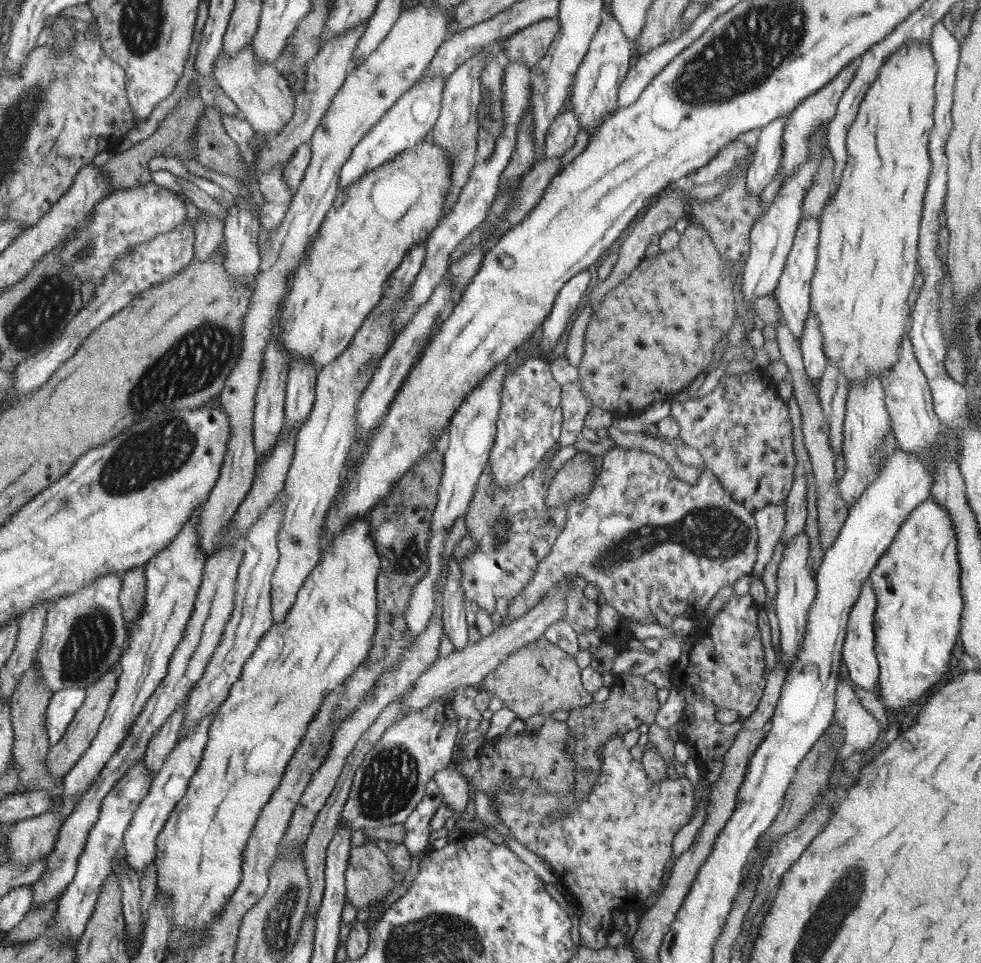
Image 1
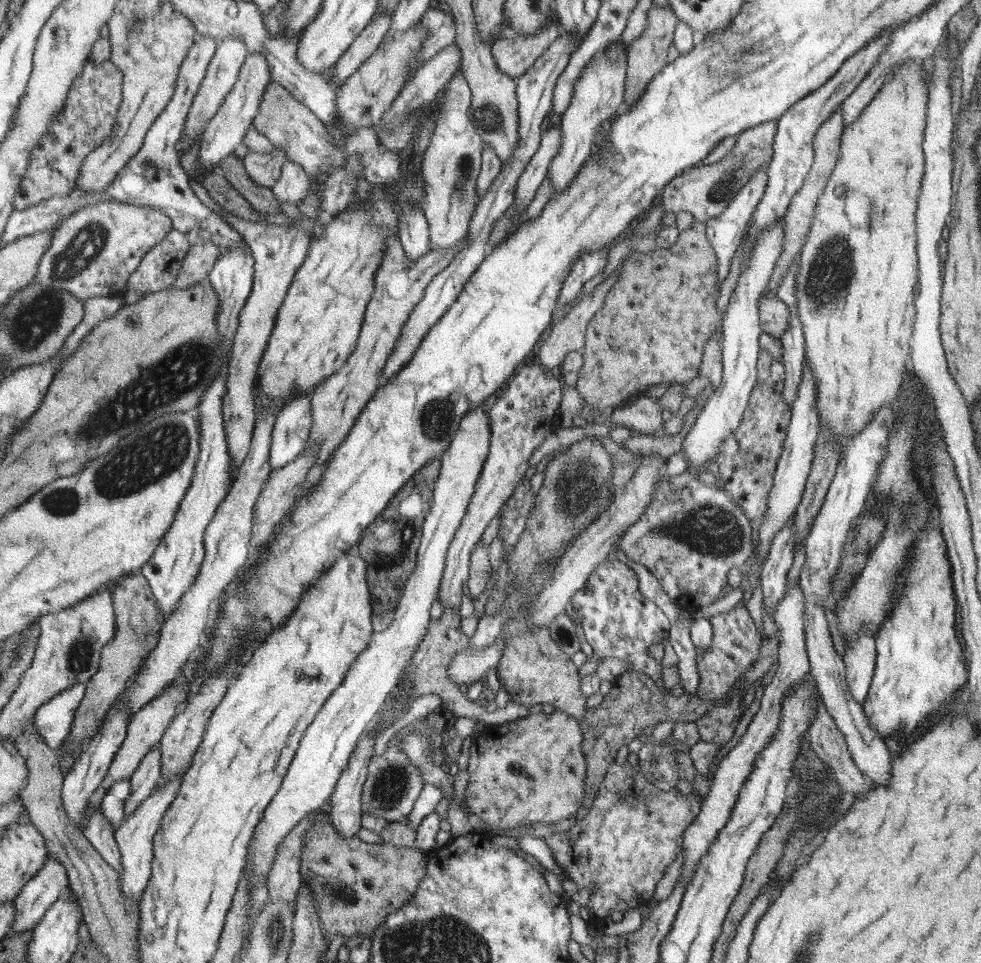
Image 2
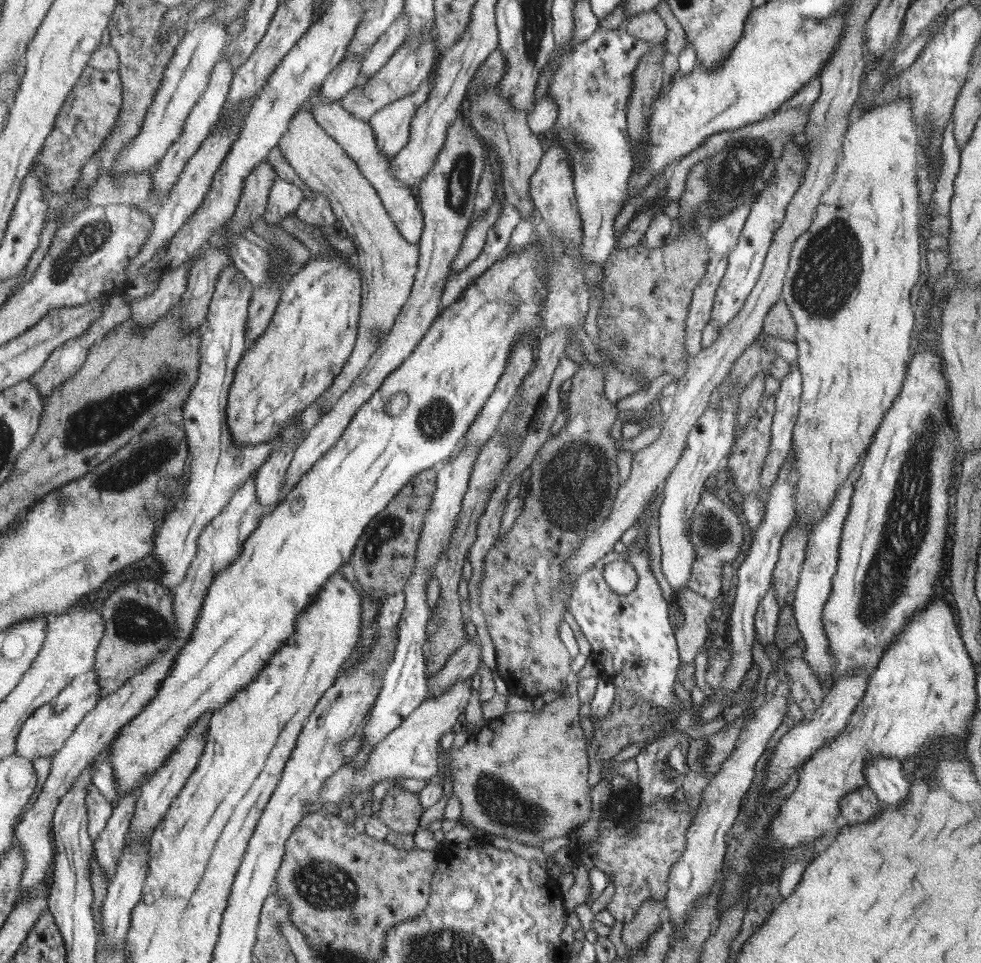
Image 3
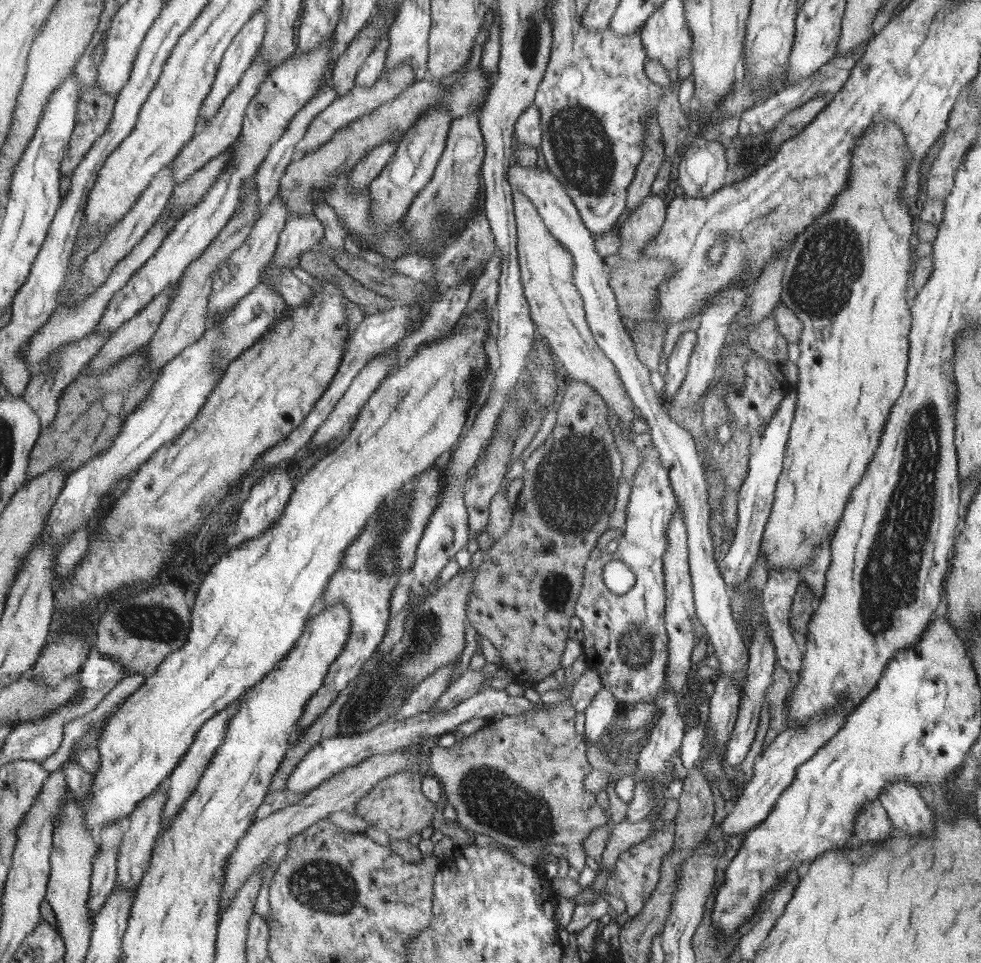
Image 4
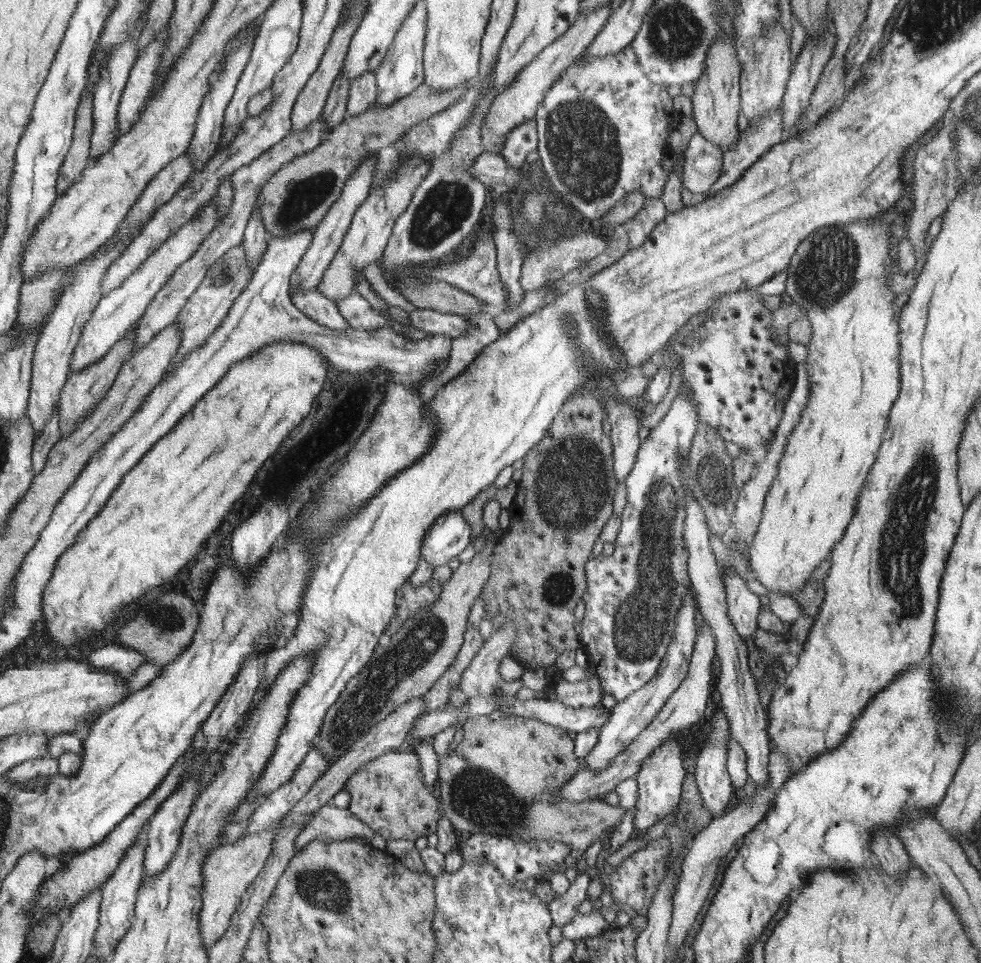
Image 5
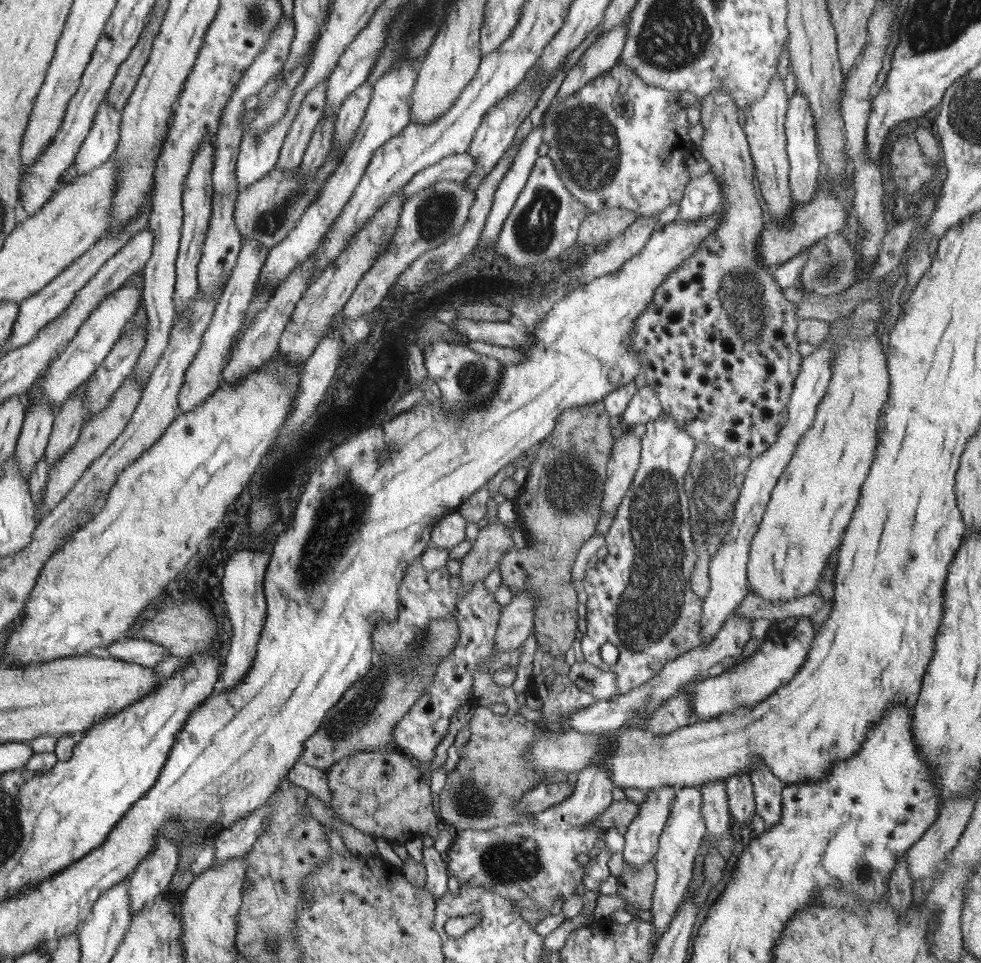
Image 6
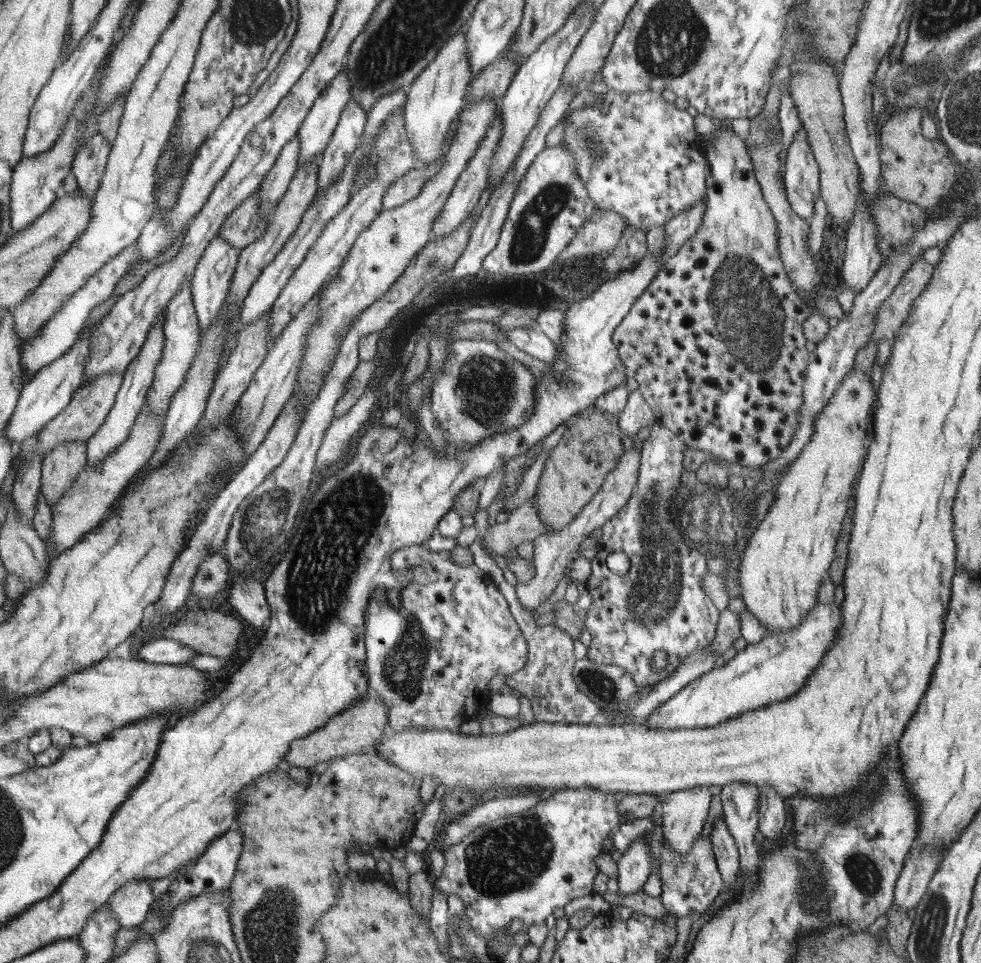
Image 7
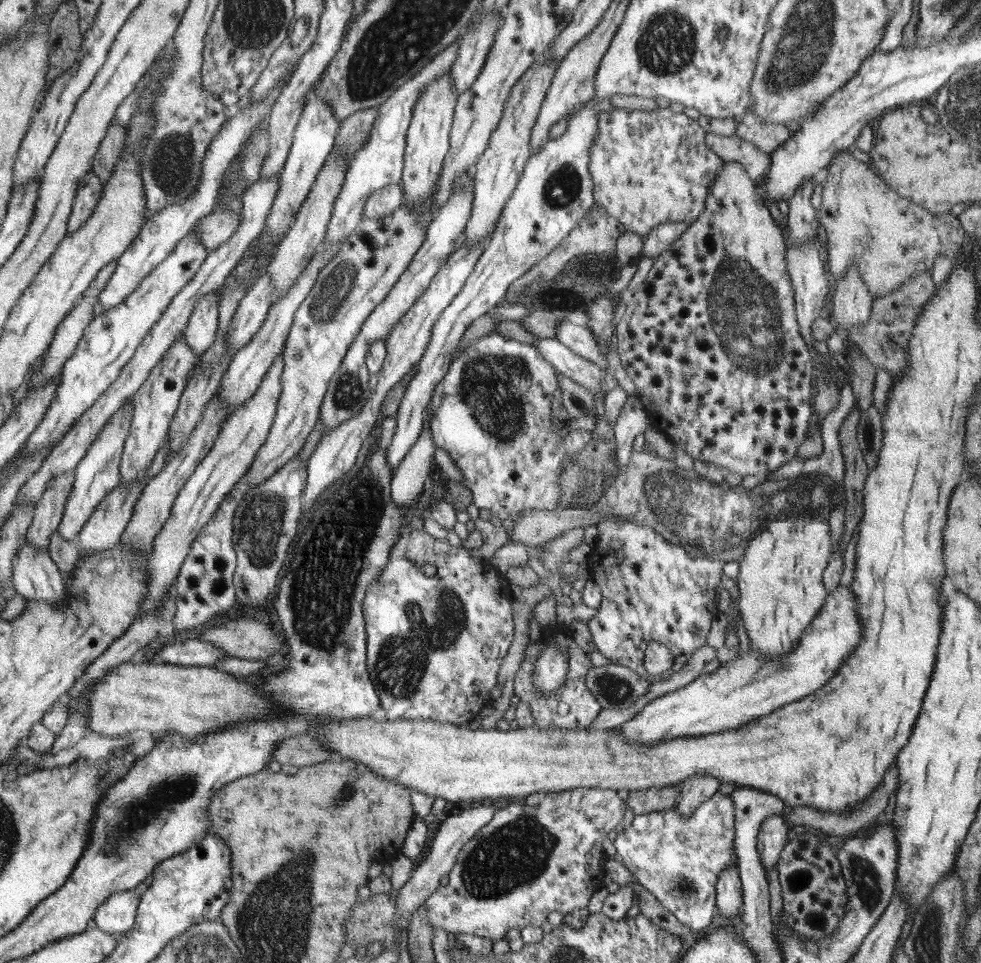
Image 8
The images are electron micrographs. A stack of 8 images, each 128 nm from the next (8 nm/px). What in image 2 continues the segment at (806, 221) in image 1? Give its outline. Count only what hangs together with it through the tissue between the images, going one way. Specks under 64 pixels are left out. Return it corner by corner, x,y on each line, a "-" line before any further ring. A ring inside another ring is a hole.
793,260
787,273
784,275
780,286
775,292
788,306
791,312
791,325
780,337
783,342
783,365
785,377
780,384
779,391
784,395
787,404
792,404
797,399
798,389
802,382
803,366
805,360
804,333
800,319
797,317
795,284
799,262

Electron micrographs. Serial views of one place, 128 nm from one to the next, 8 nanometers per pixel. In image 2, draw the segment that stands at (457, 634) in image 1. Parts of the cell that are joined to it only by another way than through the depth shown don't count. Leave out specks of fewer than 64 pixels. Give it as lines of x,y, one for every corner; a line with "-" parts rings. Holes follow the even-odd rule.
536,364
524,366
508,384
508,387
501,391
501,394
493,397
490,401
490,425
491,425
491,446
487,454
487,460
483,466
483,472
480,473
478,484
475,488
475,494
467,506
466,516
459,526
455,538
448,549
446,566
444,566
443,579
439,587
439,601
444,607
452,607
459,614
459,606
462,603
463,588
462,584
470,578
470,554
474,545
479,541
484,533
488,523
499,513
502,506
509,501
521,485
524,479
524,472
528,466
528,460
542,444
547,434
553,433
558,427
558,412
563,397
563,384
557,372
546,371
542,366

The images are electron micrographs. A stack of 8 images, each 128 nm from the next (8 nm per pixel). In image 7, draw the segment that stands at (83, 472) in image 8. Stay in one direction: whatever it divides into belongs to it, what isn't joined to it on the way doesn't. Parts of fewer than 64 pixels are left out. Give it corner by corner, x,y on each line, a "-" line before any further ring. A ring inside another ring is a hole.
164,318
159,320
157,324
153,324
147,337
147,342
140,349
138,357
128,365
129,368
123,374
121,387
117,392
116,400
110,412
106,415
104,422
98,427
98,430
86,440
87,464
89,466
101,462
103,458
114,452
128,438
131,428
135,425
135,420
145,404
147,390
150,388
155,375
155,368
158,366
158,362
162,360
162,349
165,341
163,324

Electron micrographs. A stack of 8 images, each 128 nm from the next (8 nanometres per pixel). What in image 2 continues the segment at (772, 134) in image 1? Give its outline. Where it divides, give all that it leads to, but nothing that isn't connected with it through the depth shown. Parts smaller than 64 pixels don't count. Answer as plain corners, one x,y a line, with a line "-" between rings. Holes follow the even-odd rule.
765,164
765,166
740,189
740,192
728,203
726,209
719,216
709,219
706,222
708,238
711,241
711,245
715,247
715,253
719,259
717,284
722,284
726,276
728,276
732,258
734,258
736,250
738,250
738,247
743,242
742,236
744,236
744,231
746,231
746,225
748,225
748,221
750,221
750,218
756,211
757,204
764,194
768,180
767,168
768,164

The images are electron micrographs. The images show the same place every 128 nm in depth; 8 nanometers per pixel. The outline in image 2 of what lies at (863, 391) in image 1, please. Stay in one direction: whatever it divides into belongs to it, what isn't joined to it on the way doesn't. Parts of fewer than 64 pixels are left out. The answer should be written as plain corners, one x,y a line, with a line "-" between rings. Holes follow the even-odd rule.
891,405
883,406
880,412
877,412
876,416
866,425
866,428
858,434
853,434
843,447
842,457
837,464
825,501
807,534
805,540
806,562
804,562
800,576
800,589
802,589
804,601
806,601
804,602
806,614
804,636
809,674
816,681
818,693
825,703
828,714
845,736
854,764
864,776
871,778
875,784
891,784
891,758
893,756
890,755
883,737
872,730
862,705
856,703
848,691
845,662
834,648
828,620
826,620
824,613
824,604
829,602
830,587
832,587
834,575
838,573
838,565
840,565
840,558
845,552
844,547
849,533
859,515
865,510
872,483
876,480
877,470
885,457
889,430
892,430
894,417

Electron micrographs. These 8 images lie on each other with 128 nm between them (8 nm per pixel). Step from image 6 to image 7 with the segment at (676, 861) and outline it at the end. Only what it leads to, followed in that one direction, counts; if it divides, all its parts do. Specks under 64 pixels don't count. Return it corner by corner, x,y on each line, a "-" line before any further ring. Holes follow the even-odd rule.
692,787
670,793
660,804
663,816
664,843
680,854
691,850
693,840
700,836
715,790
711,787

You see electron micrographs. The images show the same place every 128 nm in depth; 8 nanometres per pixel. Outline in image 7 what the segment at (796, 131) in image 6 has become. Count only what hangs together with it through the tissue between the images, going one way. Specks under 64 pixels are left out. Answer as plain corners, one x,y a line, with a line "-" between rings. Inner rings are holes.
802,124
788,149
785,168
783,182
788,202
800,219
809,222
814,203
820,197
819,166

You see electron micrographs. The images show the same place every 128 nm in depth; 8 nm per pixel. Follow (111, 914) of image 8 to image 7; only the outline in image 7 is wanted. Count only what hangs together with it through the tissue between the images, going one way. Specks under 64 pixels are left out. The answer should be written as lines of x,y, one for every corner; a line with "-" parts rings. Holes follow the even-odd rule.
154,878
128,881
107,901
113,917
121,928
134,928
142,925
156,898
152,895
150,881

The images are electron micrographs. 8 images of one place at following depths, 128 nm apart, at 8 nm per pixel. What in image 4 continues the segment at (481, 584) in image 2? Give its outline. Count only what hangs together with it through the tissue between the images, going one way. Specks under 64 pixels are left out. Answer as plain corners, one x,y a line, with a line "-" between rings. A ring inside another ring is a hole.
521,459
515,461
508,472
505,474
505,489
499,489
490,503
490,514
486,532
491,534
494,540
498,540
510,528
513,519
513,509
510,502
506,499
506,485
517,478
523,478
524,463

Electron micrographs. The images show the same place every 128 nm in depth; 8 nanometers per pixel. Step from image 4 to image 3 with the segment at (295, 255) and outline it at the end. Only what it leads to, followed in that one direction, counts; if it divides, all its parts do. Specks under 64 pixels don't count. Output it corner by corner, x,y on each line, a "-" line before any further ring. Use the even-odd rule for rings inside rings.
312,190
312,194
298,205
295,212
298,219
304,224
312,225
313,228
330,227
337,221
336,214
325,196

